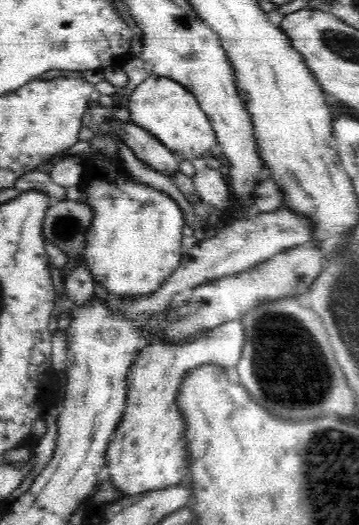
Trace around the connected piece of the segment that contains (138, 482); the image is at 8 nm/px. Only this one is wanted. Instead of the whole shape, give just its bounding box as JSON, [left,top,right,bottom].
[107,320,245,497]

